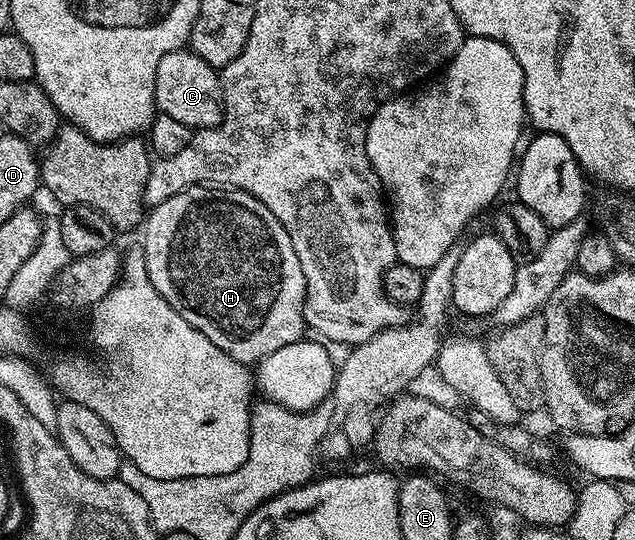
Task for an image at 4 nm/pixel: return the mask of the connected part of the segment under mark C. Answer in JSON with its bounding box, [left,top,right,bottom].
[154,47,224,129]

